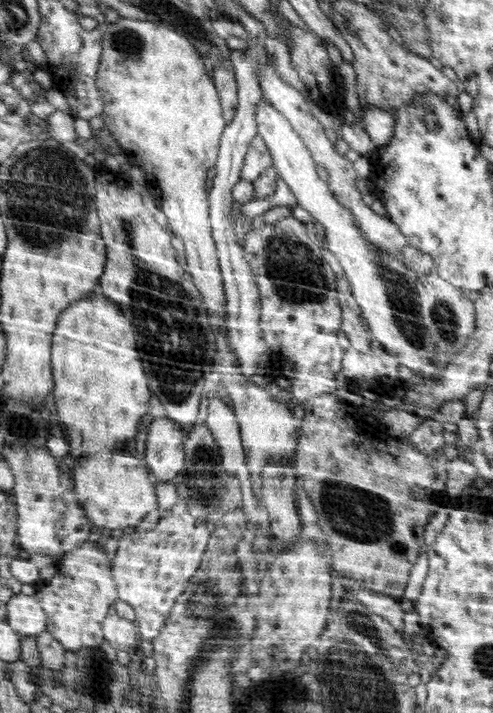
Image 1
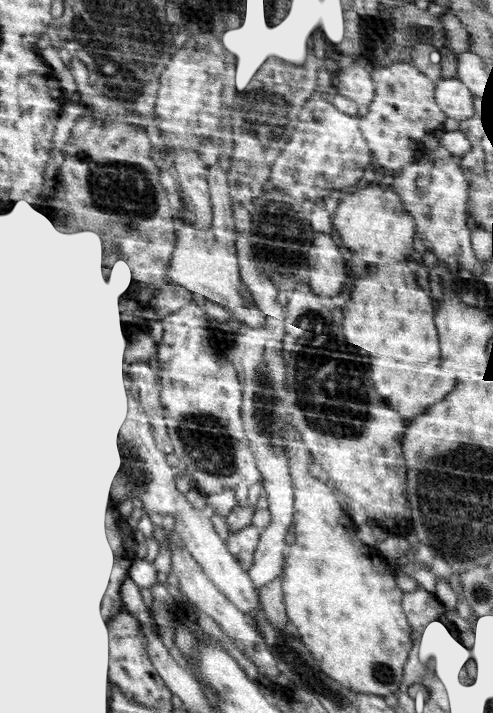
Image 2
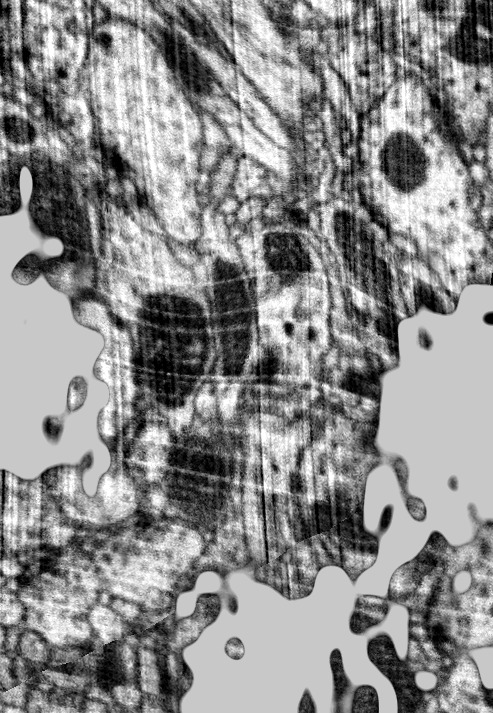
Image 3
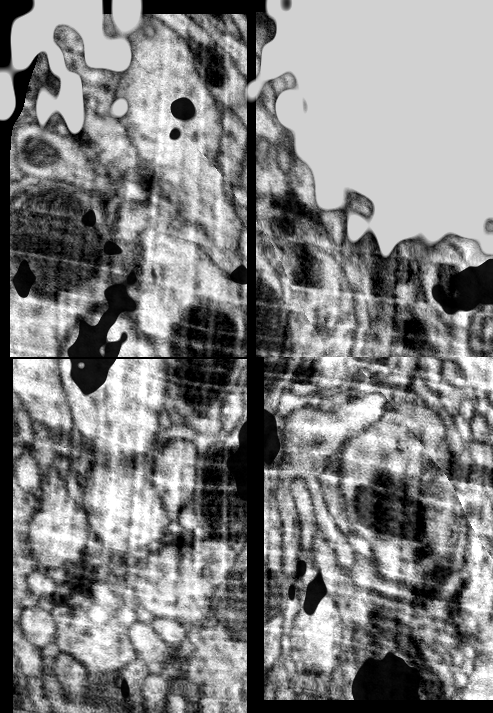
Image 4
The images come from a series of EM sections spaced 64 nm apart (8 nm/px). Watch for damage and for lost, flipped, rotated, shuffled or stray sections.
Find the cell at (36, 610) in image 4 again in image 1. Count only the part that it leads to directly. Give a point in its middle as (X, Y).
(26, 614)

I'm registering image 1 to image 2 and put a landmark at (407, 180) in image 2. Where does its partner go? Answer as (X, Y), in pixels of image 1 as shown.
(74, 536)

